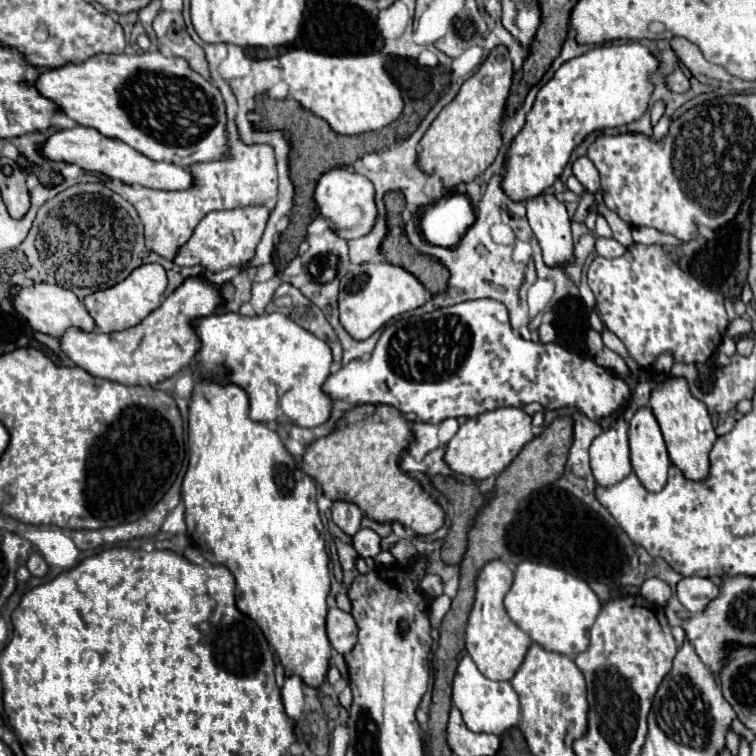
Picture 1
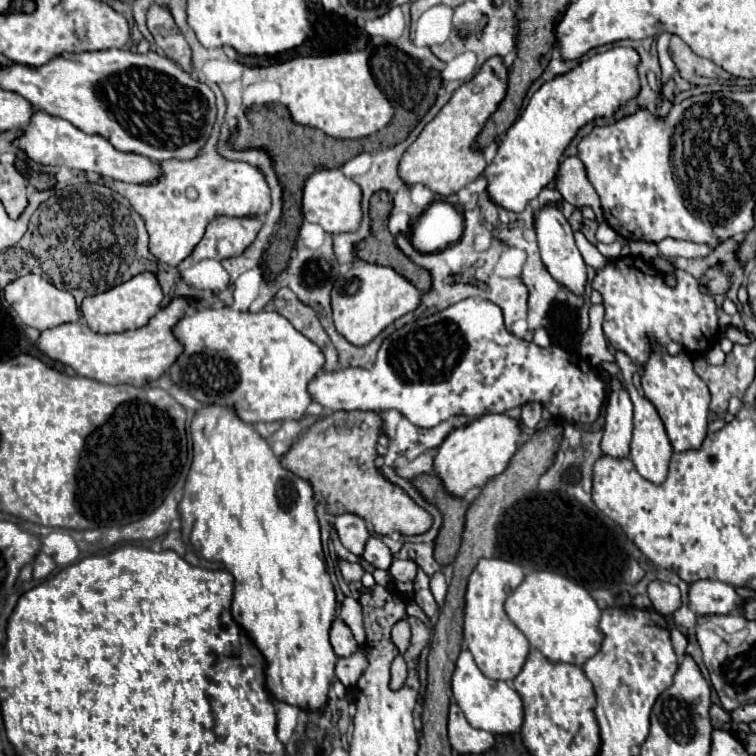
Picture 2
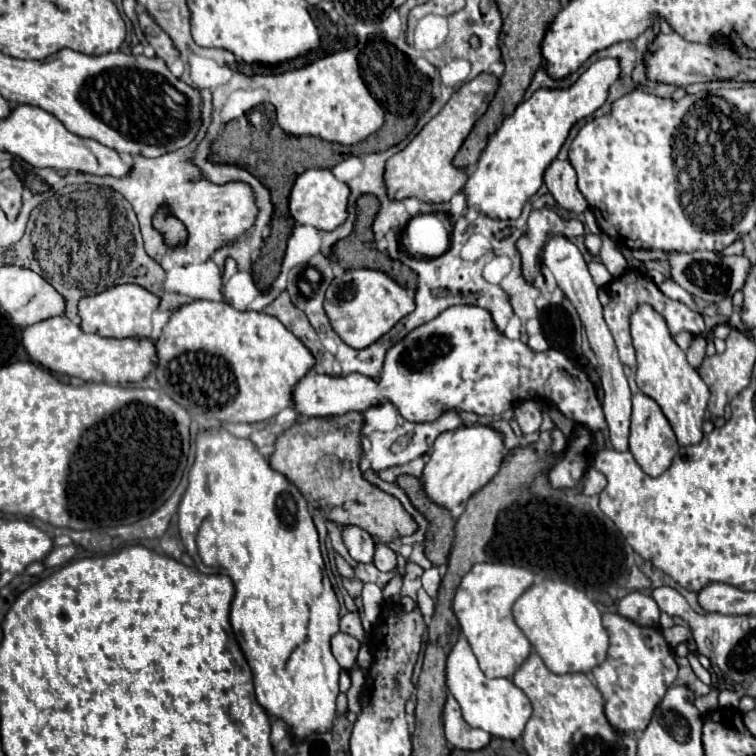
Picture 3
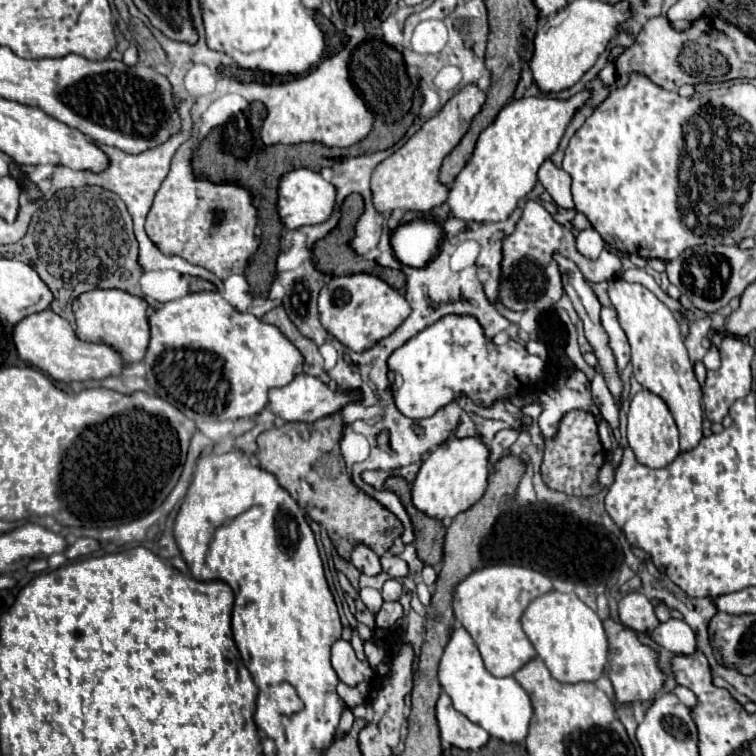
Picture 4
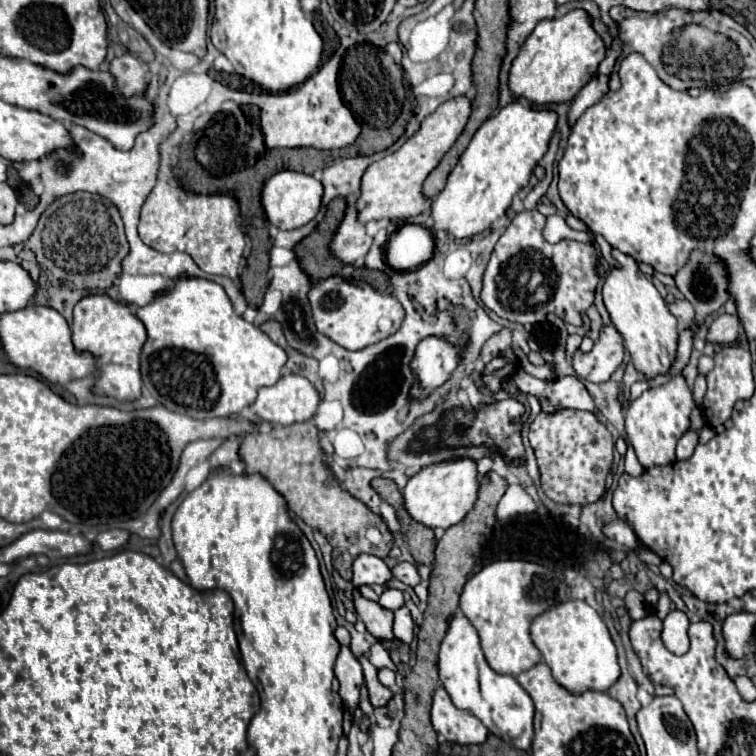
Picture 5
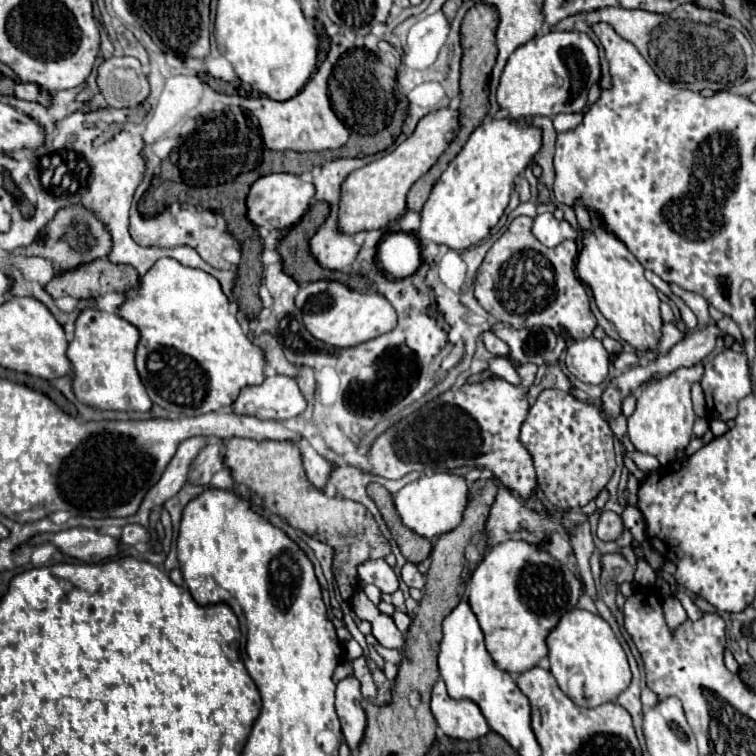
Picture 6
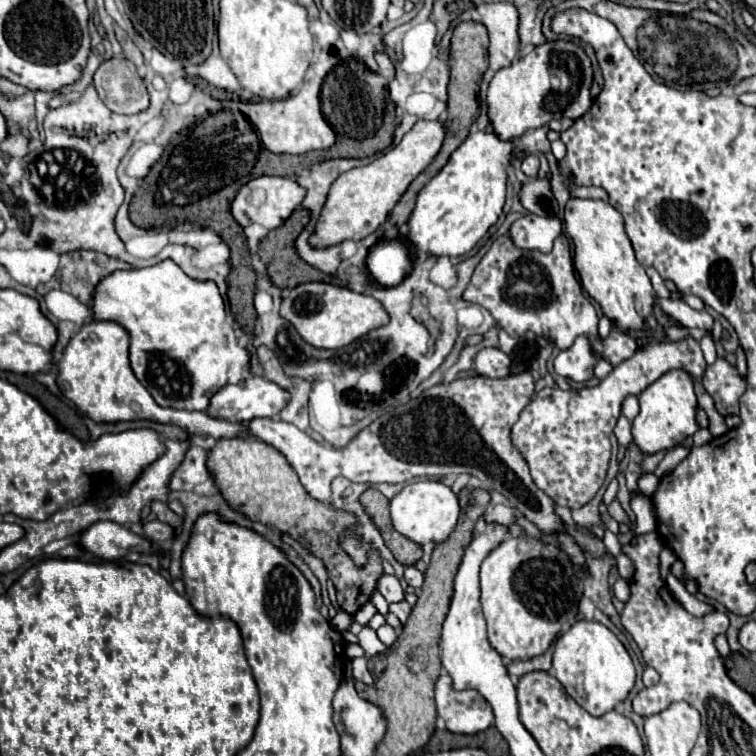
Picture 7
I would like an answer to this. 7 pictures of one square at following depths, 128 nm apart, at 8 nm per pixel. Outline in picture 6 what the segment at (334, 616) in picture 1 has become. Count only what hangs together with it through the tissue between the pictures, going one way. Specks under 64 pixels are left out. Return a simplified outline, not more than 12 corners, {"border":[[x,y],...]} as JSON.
{"border":[[358,678],[336,686],[336,712],[352,752],[366,728]]}

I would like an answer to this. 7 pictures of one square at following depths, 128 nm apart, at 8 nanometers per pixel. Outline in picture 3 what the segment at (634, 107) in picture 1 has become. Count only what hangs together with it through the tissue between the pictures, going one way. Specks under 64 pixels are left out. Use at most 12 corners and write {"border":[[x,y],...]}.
{"border":[[620,60],[540,88],[490,136],[468,206],[518,218],[570,128],[608,100]]}

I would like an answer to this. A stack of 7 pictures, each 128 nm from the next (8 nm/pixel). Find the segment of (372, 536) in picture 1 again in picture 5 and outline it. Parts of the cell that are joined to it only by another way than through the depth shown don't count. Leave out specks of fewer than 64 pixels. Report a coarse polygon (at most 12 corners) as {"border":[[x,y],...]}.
{"border":[[398,562],[392,576],[408,586],[416,586],[420,576],[410,562]]}

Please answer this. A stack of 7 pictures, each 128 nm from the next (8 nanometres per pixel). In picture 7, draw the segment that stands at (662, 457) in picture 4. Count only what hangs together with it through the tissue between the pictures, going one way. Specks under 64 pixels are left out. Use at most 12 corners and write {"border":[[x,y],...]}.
{"border":[[670,370],[640,394],[644,454],[698,430],[694,380]]}

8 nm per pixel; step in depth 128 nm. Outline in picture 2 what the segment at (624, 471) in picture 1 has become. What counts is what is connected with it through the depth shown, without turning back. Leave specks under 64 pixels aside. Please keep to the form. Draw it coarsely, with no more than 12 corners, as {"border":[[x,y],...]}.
{"border":[[612,378],[602,456],[626,458],[632,402]]}

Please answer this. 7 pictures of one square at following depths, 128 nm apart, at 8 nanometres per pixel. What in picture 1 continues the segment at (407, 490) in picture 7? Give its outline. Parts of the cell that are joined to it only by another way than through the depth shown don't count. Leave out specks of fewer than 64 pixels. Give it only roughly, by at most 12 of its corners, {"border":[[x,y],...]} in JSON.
{"border":[[522,408],[462,422],[446,464],[498,476],[534,438]]}

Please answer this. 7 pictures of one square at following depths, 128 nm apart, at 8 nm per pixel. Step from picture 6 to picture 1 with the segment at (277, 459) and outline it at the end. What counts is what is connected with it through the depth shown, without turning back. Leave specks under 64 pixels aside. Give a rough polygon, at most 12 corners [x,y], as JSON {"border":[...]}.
{"border":[[362,404],[306,448],[330,500],[416,534],[442,506],[400,468],[412,420]]}

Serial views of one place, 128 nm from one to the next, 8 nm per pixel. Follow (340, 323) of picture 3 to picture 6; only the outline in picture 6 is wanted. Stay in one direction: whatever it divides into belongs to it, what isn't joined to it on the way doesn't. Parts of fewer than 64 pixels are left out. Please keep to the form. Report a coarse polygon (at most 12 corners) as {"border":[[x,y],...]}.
{"border":[[336,280],[302,286],[310,334],[350,348],[394,330],[384,296]]}

